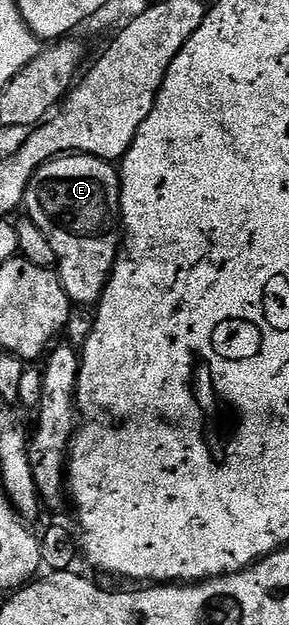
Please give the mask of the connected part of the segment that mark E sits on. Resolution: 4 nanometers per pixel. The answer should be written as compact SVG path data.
M64 154L51 158L30 178L26 185L24 210L28 218L48 236L48 244L52 244L52 252L56 259L56 273L61 281L64 292L71 303L86 308L97 303L102 297L106 281L110 279L110 271L114 269L116 261L116 246L109 242L102 233L110 222L110 214L117 215L120 207L118 195L120 193L120 174L114 170L105 158L93 158L91 154Z

